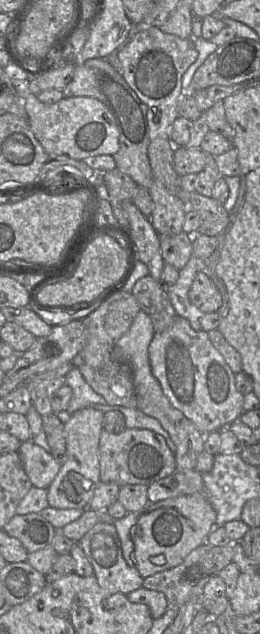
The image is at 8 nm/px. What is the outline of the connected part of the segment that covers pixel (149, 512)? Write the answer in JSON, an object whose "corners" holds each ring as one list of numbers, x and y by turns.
{"corners":[[191,494,170,498,159,502,149,502,137,511,129,512,121,519,114,521,123,557,127,565,135,568,140,576,145,579,156,573,176,567,194,549,206,543,210,532,216,527,216,512,203,494]]}

